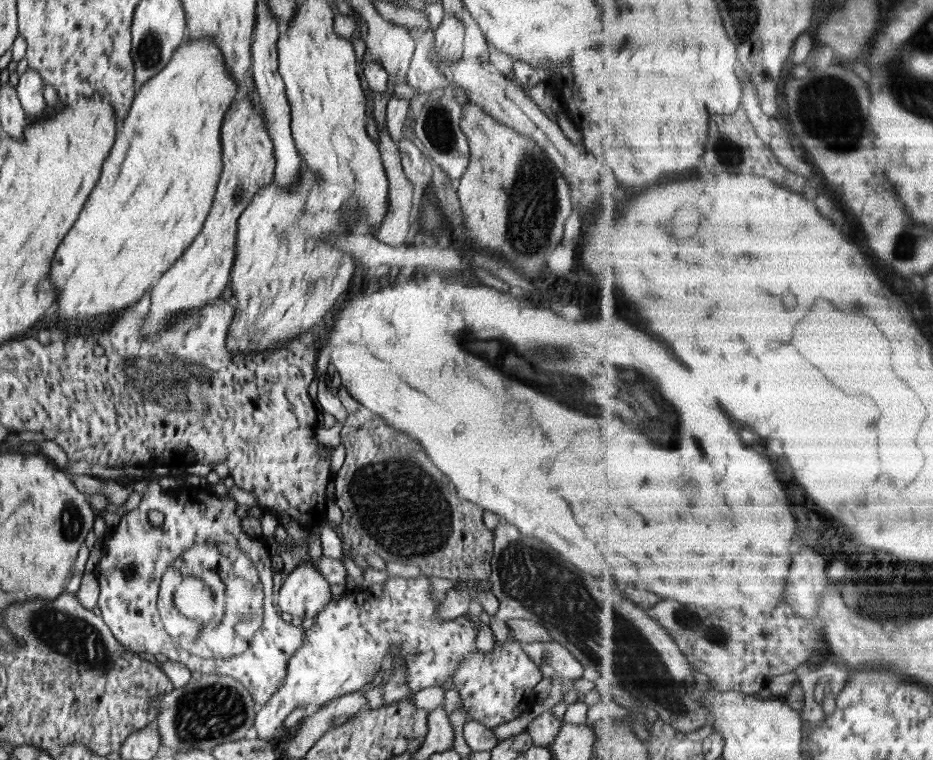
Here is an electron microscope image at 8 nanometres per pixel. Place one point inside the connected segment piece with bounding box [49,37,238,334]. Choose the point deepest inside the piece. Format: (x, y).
(156, 187)

